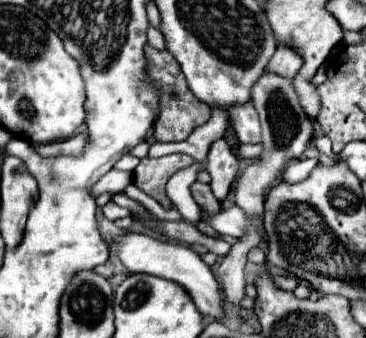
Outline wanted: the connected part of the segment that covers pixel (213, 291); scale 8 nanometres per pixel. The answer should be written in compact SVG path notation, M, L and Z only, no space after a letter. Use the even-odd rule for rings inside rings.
M125 233L123 237L117 237L117 255L121 263L131 271L131 273L149 273L155 277L163 277L169 281L179 283L181 287L187 289L191 299L195 301L197 309L211 319L221 319L223 317L223 293L213 277L209 265L189 247L185 245L173 245L165 243L159 239L151 239L147 235L139 233Z

